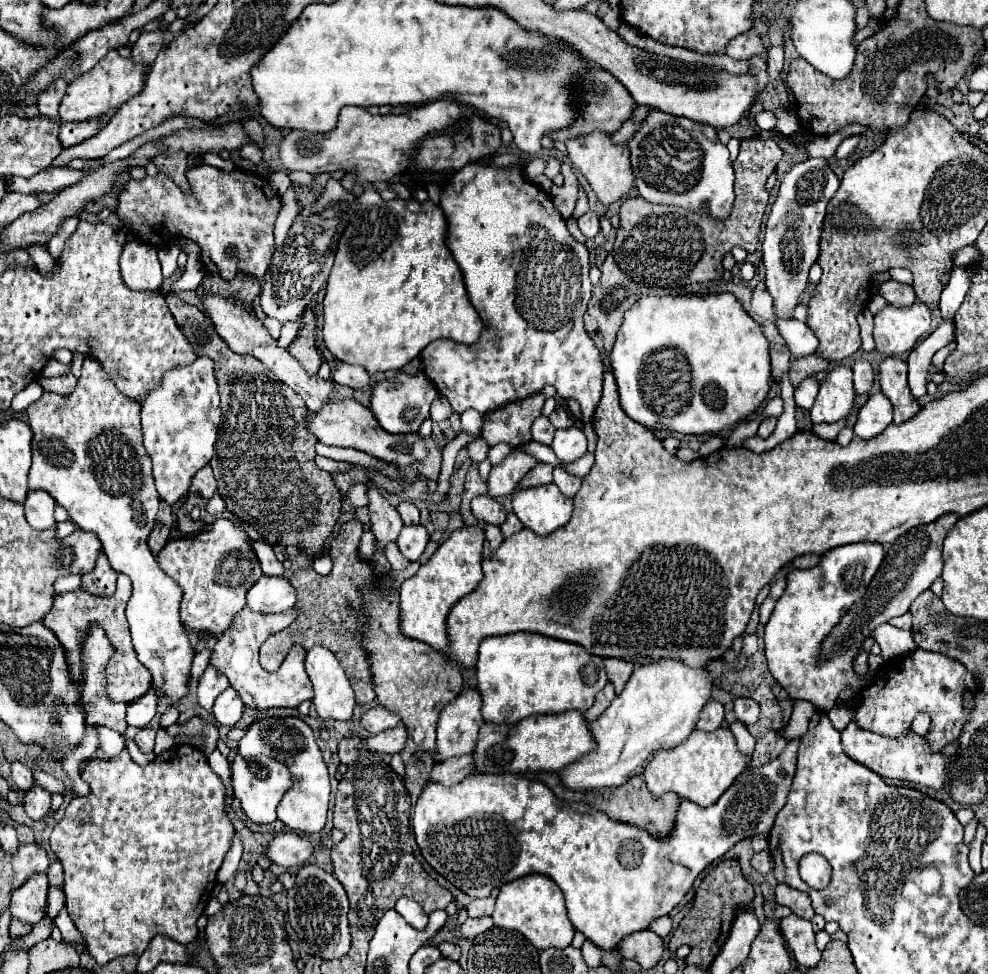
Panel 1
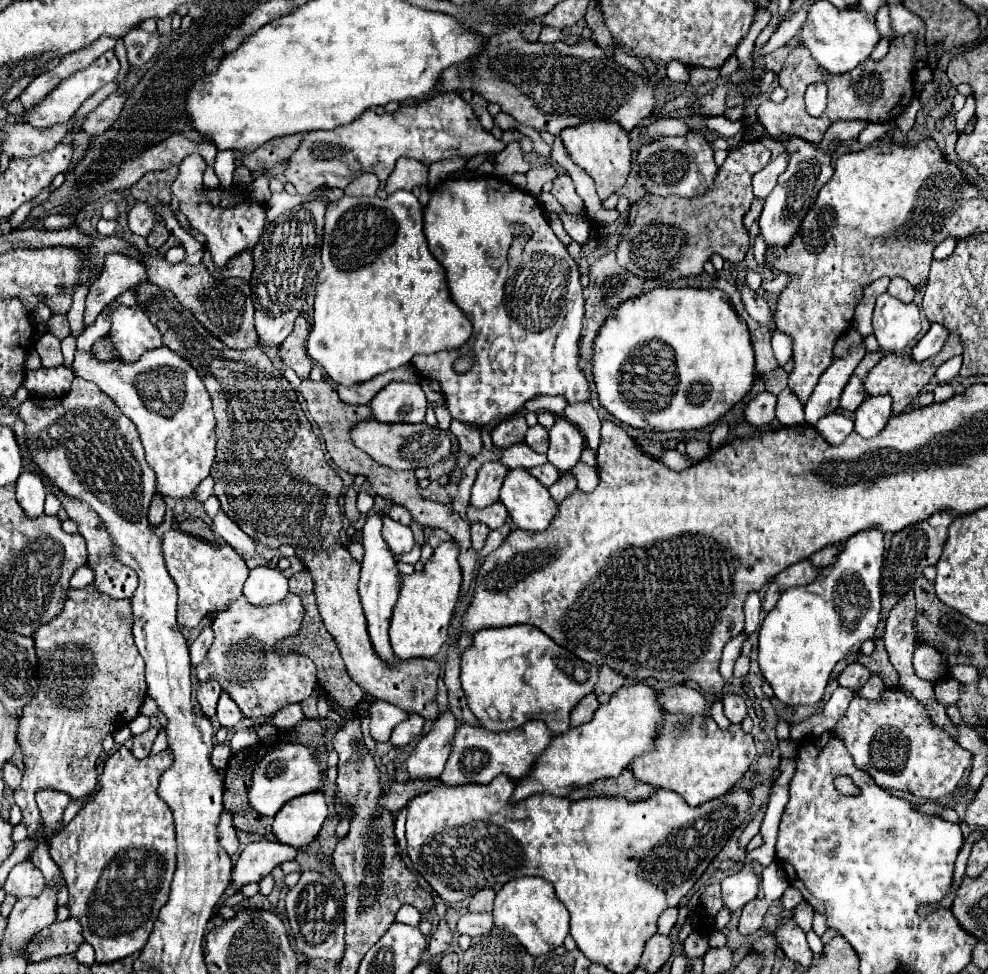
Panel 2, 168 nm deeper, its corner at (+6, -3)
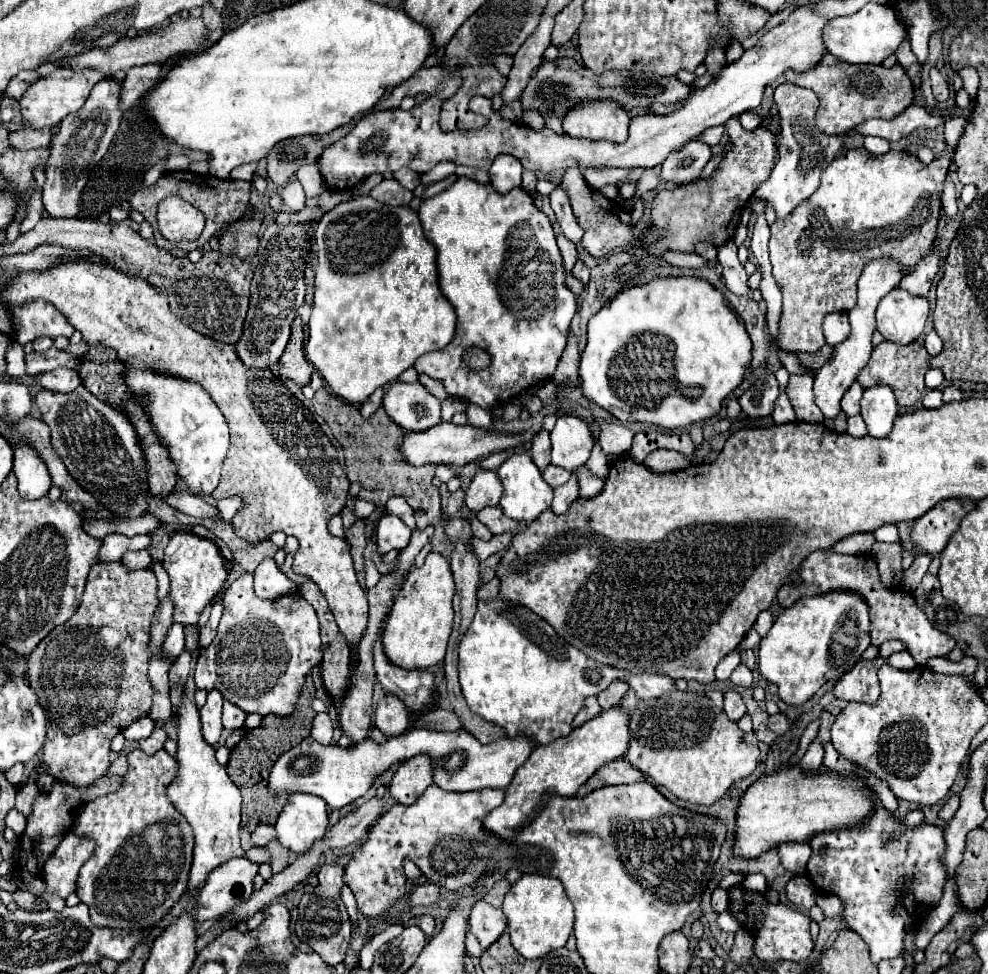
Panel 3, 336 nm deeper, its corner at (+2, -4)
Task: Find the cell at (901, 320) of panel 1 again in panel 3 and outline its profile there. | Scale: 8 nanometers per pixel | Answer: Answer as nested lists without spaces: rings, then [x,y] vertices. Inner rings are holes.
[[[896,287],[882,297],[876,309],[878,331],[892,343],[908,345],[924,333],[928,309],[930,303],[926,297],[916,297]]]

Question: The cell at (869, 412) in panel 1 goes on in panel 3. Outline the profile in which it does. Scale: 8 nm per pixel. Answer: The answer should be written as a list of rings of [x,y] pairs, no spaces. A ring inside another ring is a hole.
[[[874,385],[870,389],[864,389],[860,407],[860,415],[868,425],[868,433],[874,437],[886,437],[898,415],[898,403],[892,389],[886,385]]]

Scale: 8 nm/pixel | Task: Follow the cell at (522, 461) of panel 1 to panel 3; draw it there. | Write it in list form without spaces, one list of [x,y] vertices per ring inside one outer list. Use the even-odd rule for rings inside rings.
[[[480,469],[476,473],[476,477],[472,479],[470,487],[466,489],[464,501],[466,501],[466,507],[470,511],[478,513],[480,509],[484,509],[488,505],[498,505],[500,495],[502,495],[502,485],[498,481],[496,471]]]

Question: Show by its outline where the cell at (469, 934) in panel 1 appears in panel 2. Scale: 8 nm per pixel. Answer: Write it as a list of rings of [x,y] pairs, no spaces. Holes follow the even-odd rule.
[[[464,914],[458,920],[458,932],[466,936],[480,936],[486,930],[490,930],[492,924],[492,914]]]

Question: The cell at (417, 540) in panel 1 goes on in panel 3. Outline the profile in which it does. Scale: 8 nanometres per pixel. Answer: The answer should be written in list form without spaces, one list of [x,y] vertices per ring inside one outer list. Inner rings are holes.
[[[384,515],[376,525],[376,547],[378,553],[384,555],[392,549],[400,551],[410,541],[410,527],[394,515]]]

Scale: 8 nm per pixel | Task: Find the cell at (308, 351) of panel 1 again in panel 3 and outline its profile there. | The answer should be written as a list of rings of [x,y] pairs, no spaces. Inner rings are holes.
[[[300,317],[294,319],[294,325],[292,325],[292,335],[290,335],[290,341],[278,361],[278,367],[280,367],[280,373],[288,379],[292,379],[296,385],[304,387],[310,383],[310,375],[314,373],[314,367],[306,361],[304,353],[302,353],[302,341],[304,341],[304,329],[302,325],[296,321],[300,321]]]

